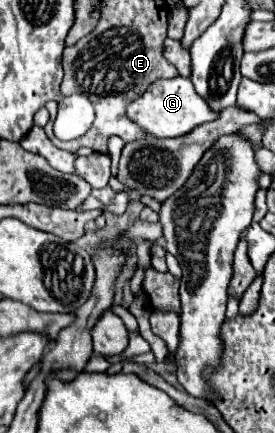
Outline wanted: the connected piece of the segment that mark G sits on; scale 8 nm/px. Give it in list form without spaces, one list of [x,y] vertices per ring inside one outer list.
[[[178,76],[172,80],[158,80],[156,84],[152,84],[148,92],[144,92],[144,96],[136,98],[128,106],[128,118],[156,138],[178,138],[192,132],[200,124],[216,120],[218,112],[214,112],[208,106],[208,102],[196,94],[188,78]]]

